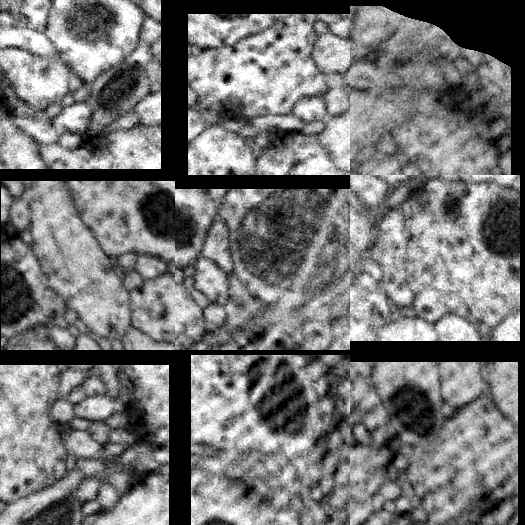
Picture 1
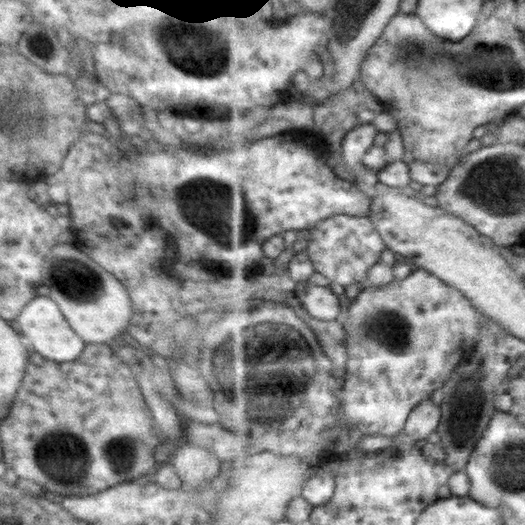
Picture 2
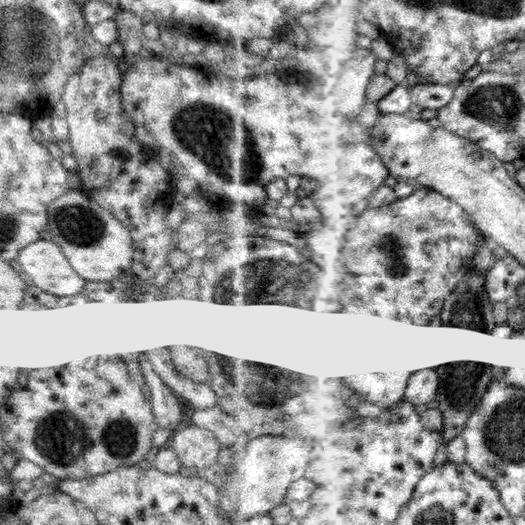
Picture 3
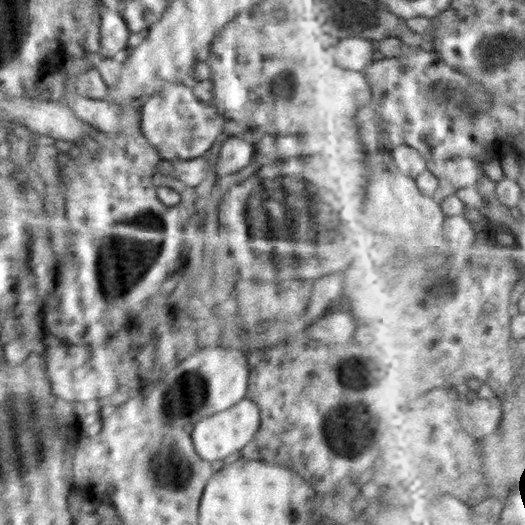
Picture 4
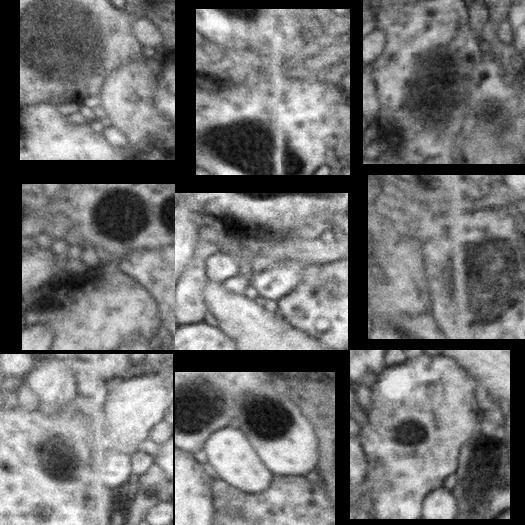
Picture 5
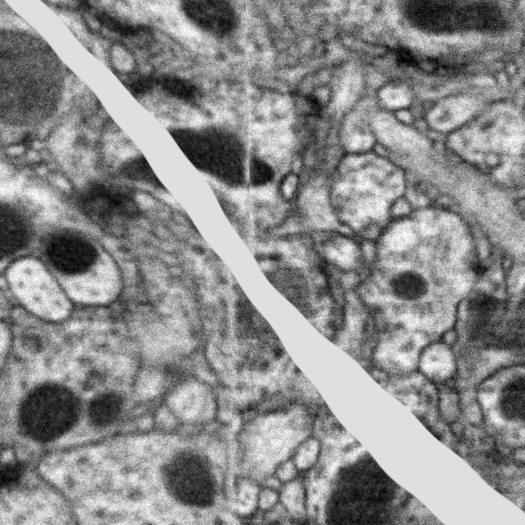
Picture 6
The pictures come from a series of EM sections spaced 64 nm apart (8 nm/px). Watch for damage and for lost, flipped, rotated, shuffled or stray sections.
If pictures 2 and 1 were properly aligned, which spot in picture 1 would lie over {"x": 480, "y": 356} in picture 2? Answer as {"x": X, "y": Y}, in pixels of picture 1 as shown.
{"x": 76, "y": 138}

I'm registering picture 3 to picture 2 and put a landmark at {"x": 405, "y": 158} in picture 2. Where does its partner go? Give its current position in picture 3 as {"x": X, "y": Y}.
{"x": 407, "y": 85}

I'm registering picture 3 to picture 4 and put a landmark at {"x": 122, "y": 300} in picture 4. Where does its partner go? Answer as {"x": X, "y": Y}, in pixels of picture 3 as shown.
{"x": 169, "y": 139}

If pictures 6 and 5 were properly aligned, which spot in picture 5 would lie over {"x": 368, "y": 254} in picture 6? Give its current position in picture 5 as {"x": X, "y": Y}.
{"x": 366, "y": 402}

